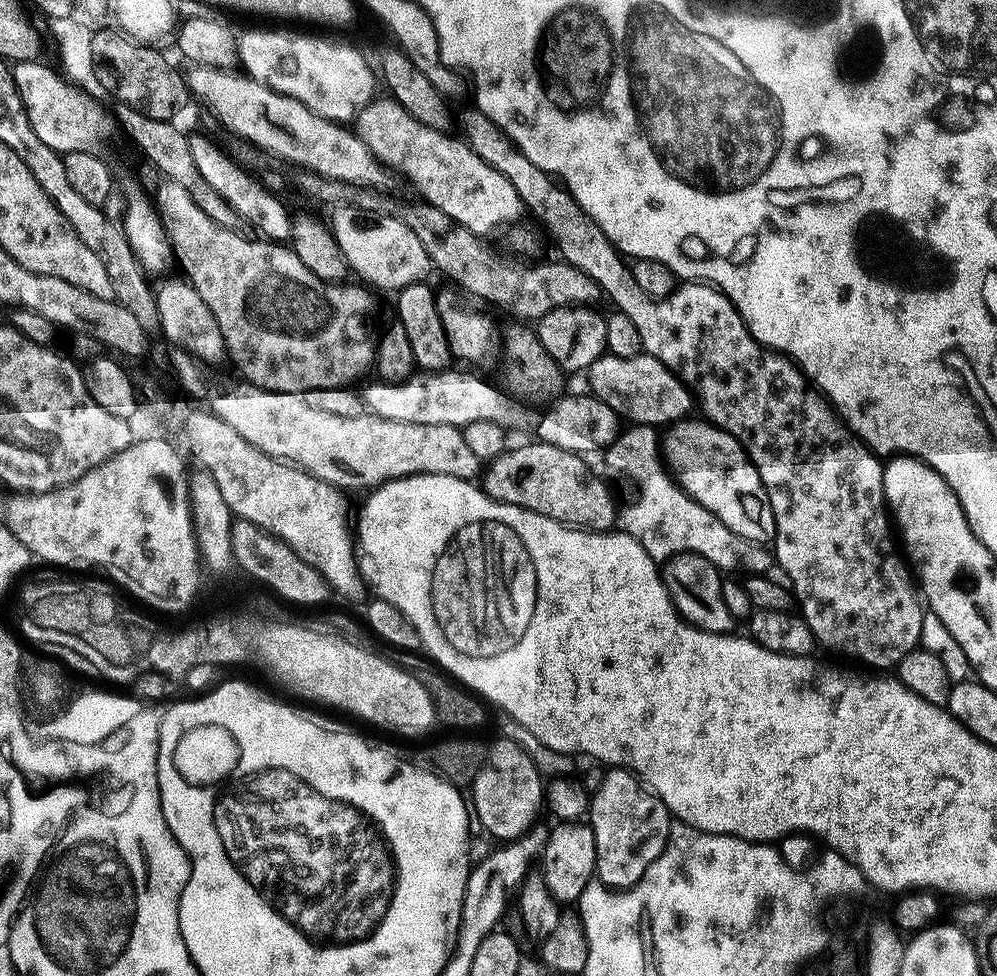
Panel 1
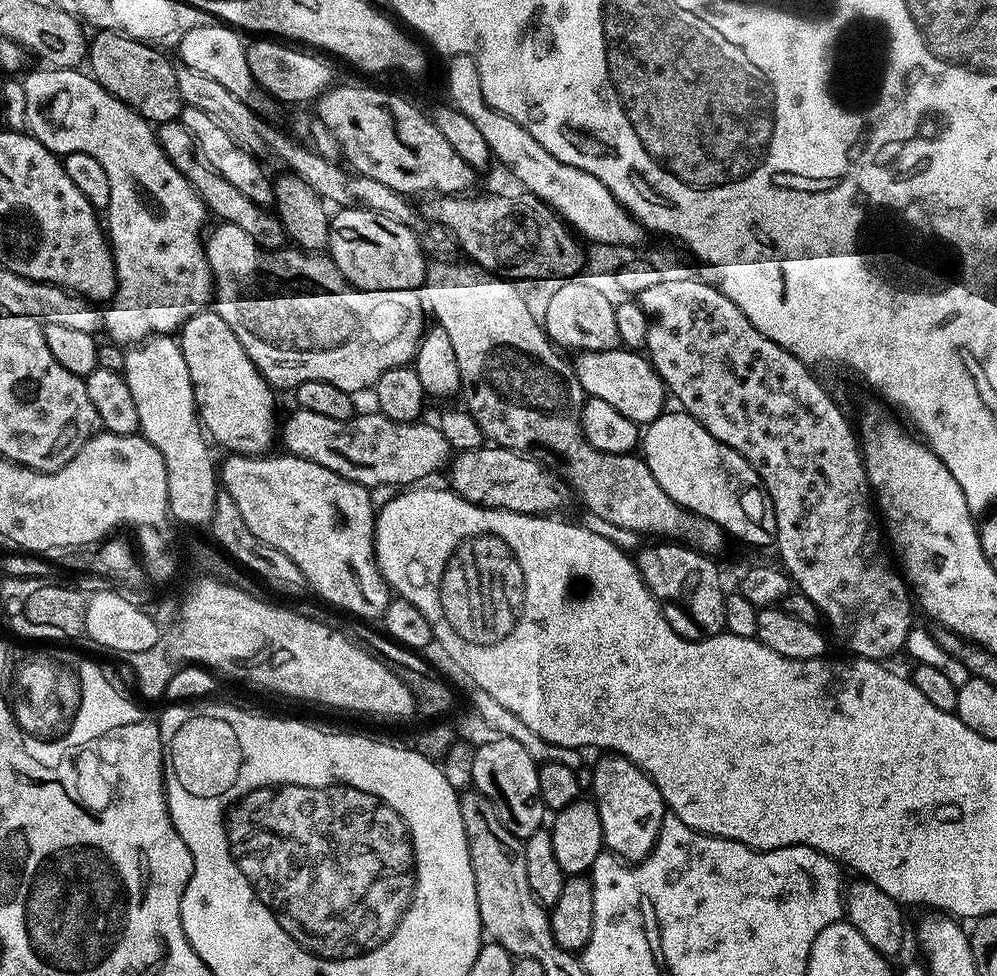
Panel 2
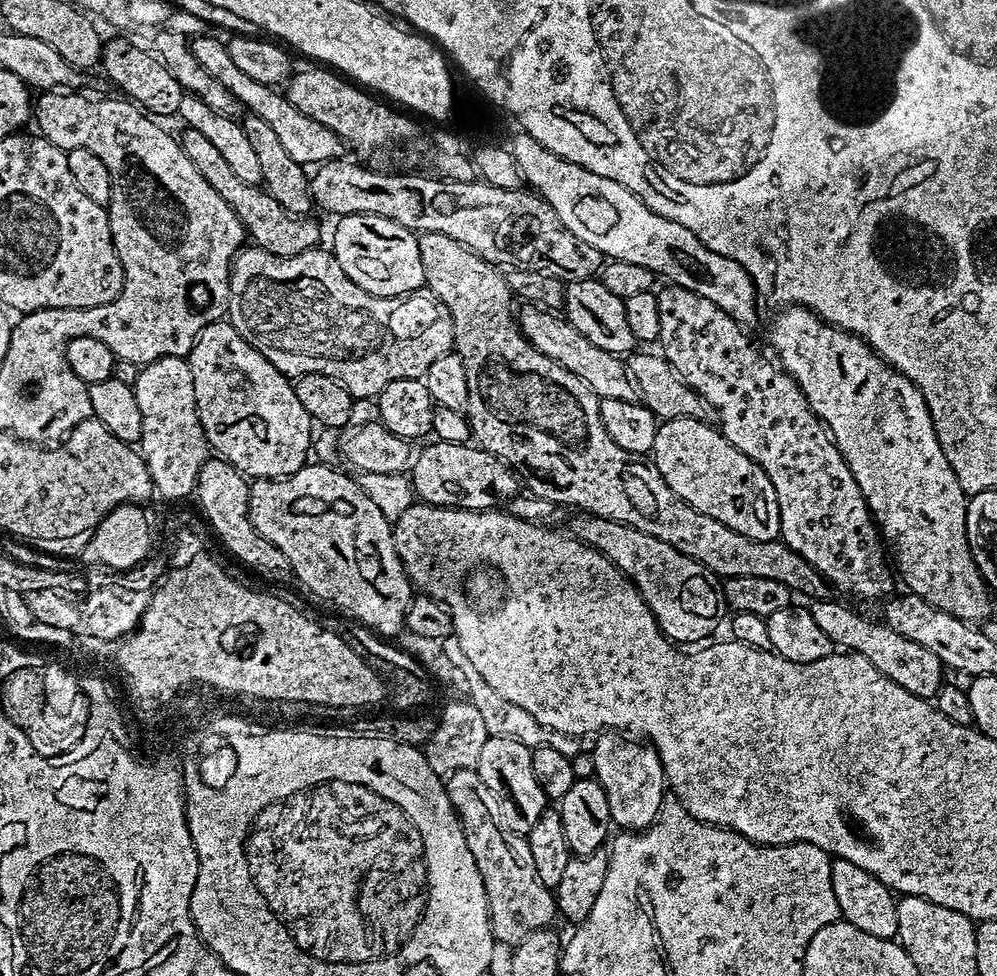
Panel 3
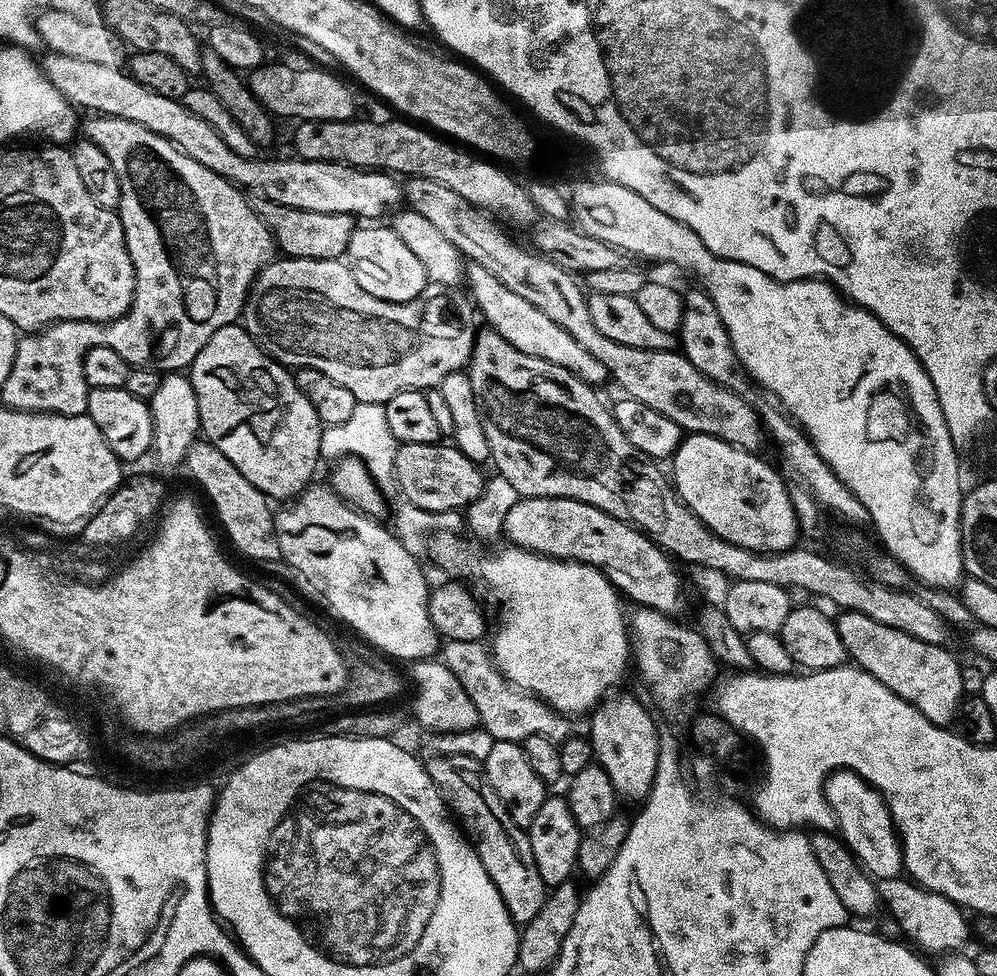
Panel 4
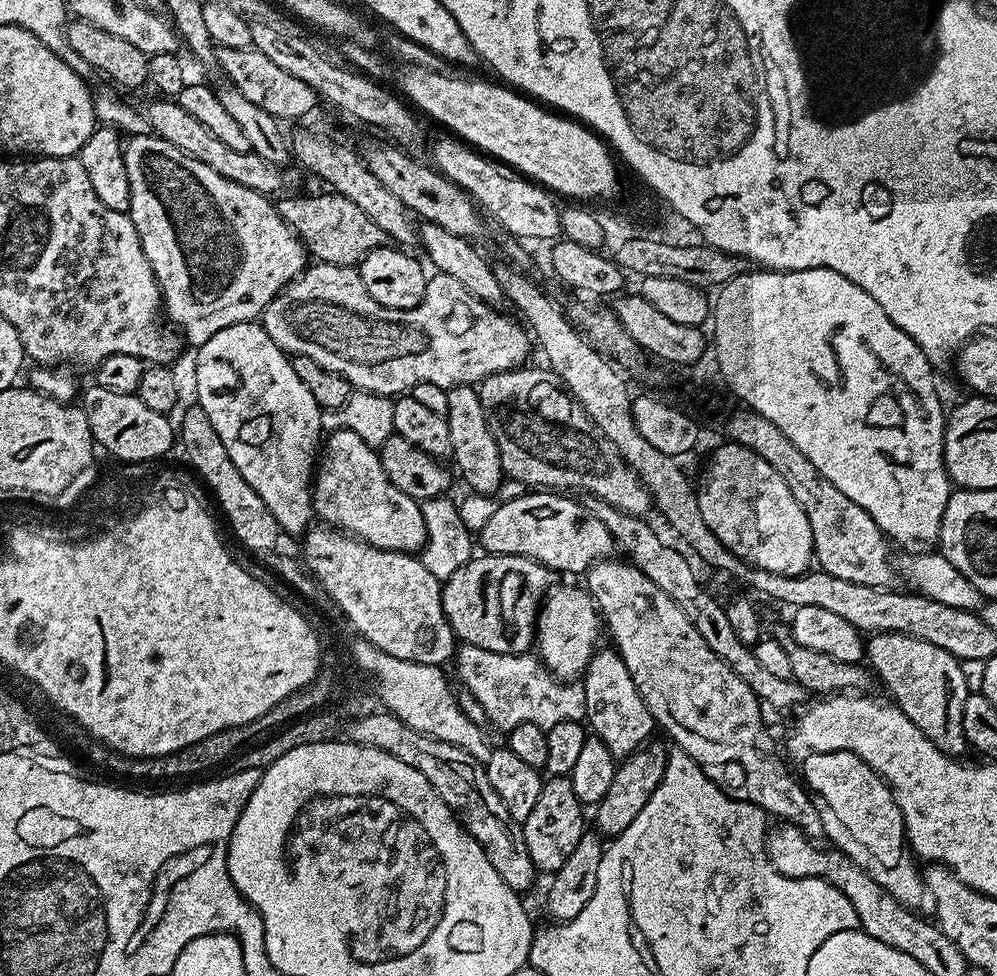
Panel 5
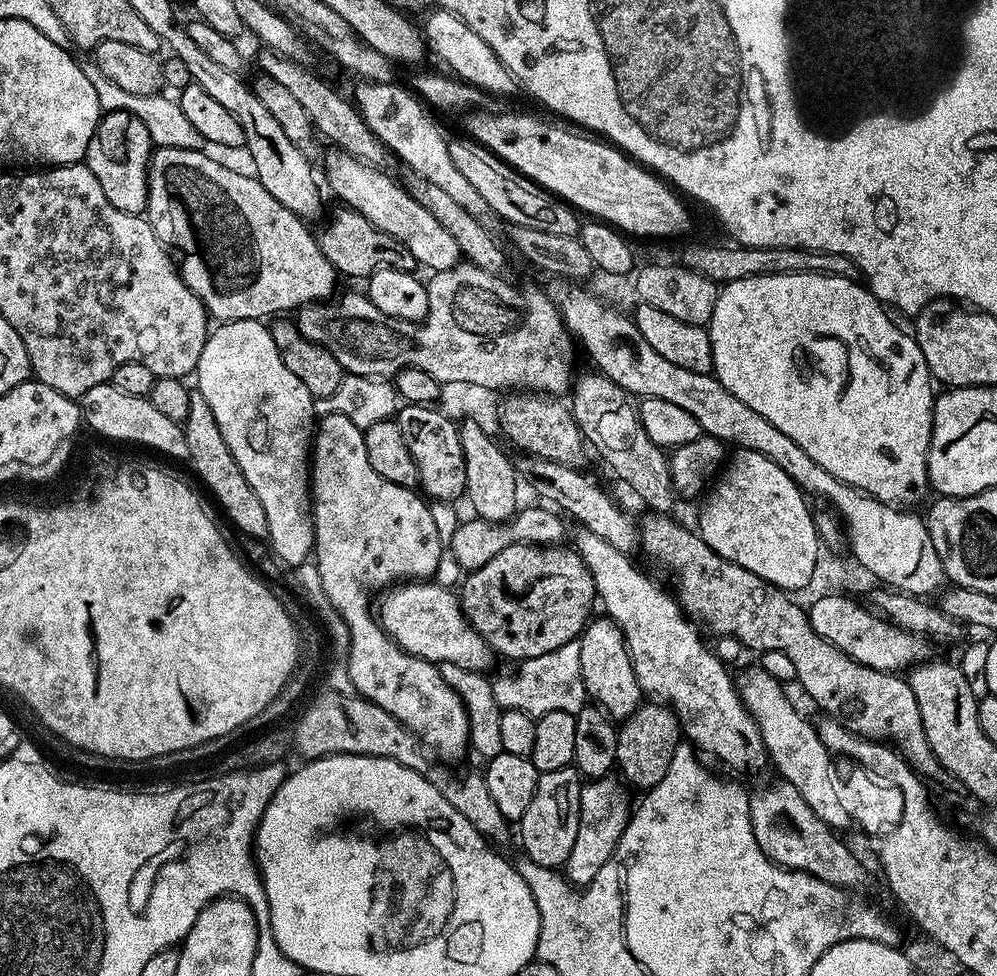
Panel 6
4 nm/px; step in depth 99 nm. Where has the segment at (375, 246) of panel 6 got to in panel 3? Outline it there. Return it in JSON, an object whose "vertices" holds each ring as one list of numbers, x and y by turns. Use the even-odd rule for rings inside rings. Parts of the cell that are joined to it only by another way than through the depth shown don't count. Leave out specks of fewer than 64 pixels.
{"vertices":[[185,127,183,131,184,133,179,133,178,136,180,149,186,154,186,158,190,158,190,162,194,162,194,166,198,166,198,174,202,174,202,178,206,178,206,182,210,182,216,193,238,214,247,239,255,247,275,256,293,256,302,254,321,243,320,224,312,220,311,215,295,216,294,213,278,206,278,202,274,202,274,198,265,192,260,184,242,182,242,178,238,178,233,168,222,159,222,154,210,142,210,138,206,138,199,130,193,128]]}

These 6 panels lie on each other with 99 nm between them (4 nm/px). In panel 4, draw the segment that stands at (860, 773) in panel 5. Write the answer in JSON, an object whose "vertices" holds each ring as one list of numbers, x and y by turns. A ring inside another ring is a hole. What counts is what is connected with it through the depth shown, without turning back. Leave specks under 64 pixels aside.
{"vertices":[[836,769,824,780,824,793,826,794,827,804,835,816,836,828,840,838,851,849,865,871,877,879,897,877,903,871,903,856,892,815,889,814,889,808,884,804,880,792,876,788,870,787,860,775,854,774,853,771]]}

